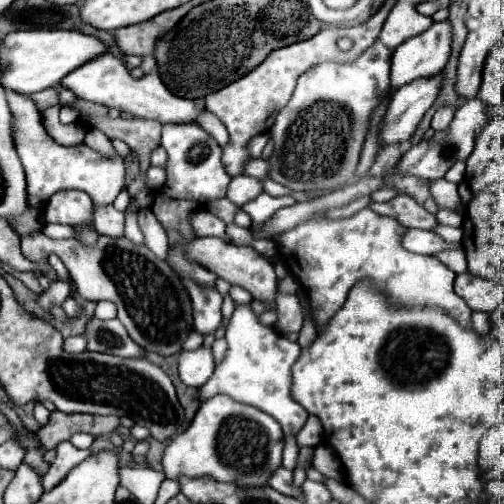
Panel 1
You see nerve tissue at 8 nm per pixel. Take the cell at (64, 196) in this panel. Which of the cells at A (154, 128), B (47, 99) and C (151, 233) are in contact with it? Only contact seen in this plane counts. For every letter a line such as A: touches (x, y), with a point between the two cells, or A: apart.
A: apart
B: apart
C: apart

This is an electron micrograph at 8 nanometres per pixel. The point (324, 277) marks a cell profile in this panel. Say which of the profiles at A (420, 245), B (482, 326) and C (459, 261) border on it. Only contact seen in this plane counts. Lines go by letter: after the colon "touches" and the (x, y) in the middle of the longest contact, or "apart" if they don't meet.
A: touches (412, 251)
B: touches (471, 320)
C: touches (445, 265)

